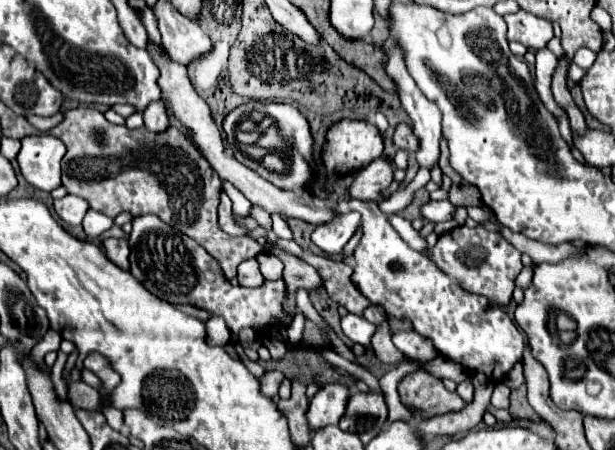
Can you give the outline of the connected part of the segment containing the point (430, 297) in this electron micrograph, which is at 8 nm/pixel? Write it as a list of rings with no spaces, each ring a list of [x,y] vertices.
[[[346,197],[350,209],[362,215],[362,239],[354,251],[352,281],[370,303],[382,305],[388,315],[410,319],[414,331],[428,337],[434,347],[448,359],[460,363],[470,371],[482,371],[492,383],[502,381],[504,375],[522,359],[524,337],[514,321],[492,305],[486,297],[462,291],[448,275],[414,251],[388,223],[388,217],[378,209],[376,201],[360,201]]]

